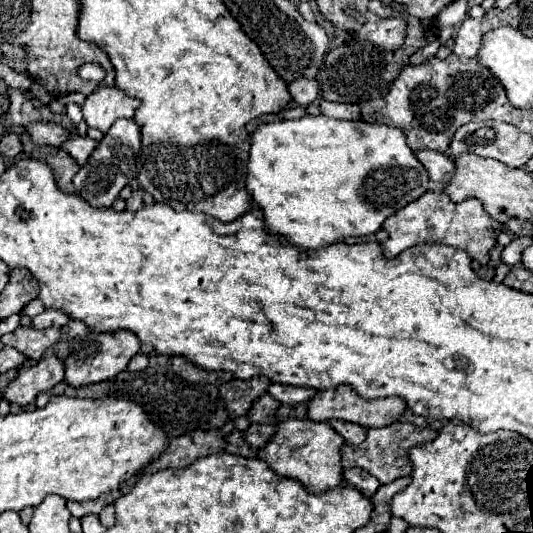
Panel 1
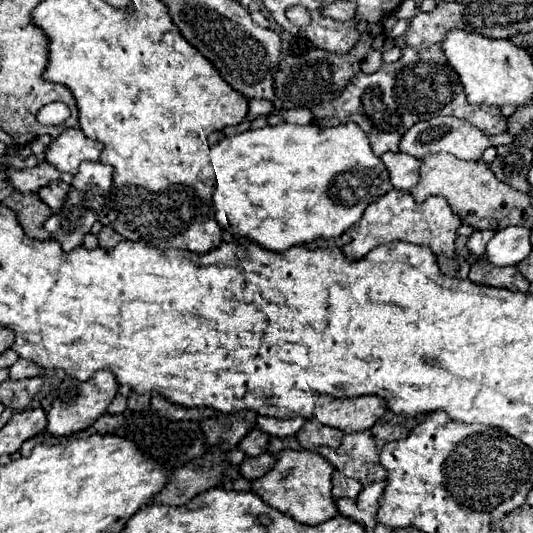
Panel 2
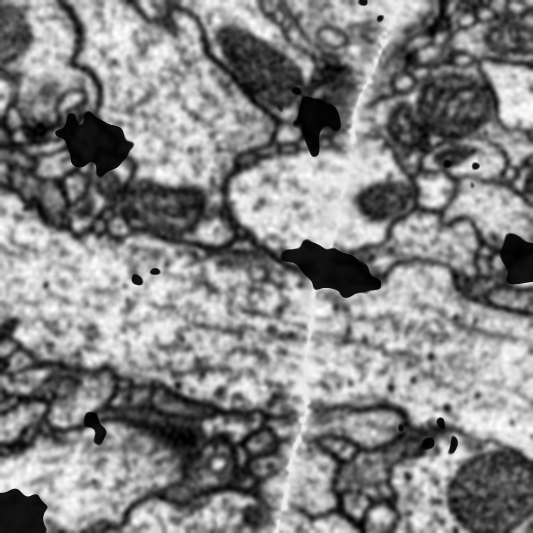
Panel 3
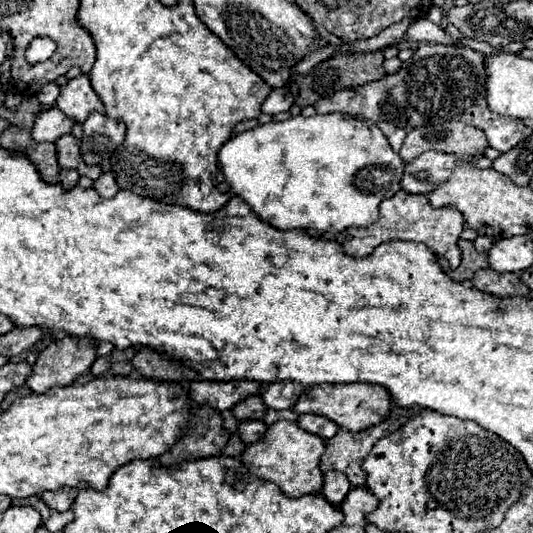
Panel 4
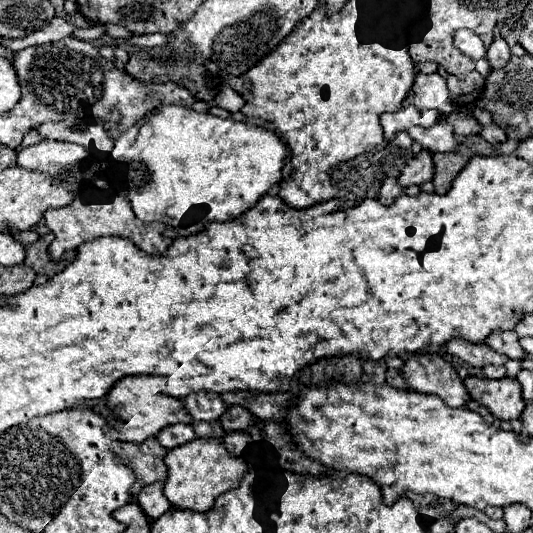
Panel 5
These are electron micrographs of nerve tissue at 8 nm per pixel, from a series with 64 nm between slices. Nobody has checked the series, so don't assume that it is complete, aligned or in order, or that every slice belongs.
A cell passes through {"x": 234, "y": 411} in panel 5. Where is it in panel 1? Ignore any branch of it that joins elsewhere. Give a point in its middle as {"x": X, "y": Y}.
{"x": 265, "y": 411}

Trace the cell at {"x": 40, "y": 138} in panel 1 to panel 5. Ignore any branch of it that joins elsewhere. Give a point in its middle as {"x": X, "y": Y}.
{"x": 438, "y": 139}

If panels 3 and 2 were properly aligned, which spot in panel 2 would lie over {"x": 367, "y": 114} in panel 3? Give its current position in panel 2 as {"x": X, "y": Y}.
{"x": 341, "y": 100}

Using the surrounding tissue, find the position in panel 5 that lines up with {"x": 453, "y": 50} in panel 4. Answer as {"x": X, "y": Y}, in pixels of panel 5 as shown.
{"x": 56, "y": 44}

